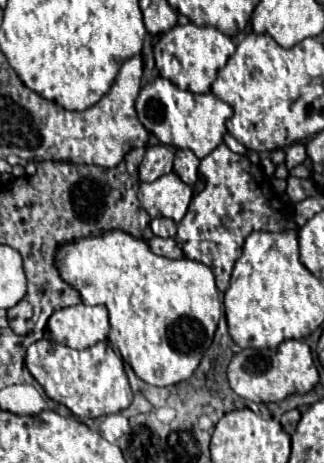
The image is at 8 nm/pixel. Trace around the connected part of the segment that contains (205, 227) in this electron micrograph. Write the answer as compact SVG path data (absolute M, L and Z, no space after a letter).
M220 143L200 161L200 173L204 175L206 187L192 199L186 217L178 223L176 243L188 259L206 263L212 269L220 291L226 291L228 287L234 263L242 253L242 243L248 233L256 229L270 232L297 230L295 223L287 220L286 213L280 209L276 195L254 179L250 167L252 163L246 157L232 153L224 143Z

